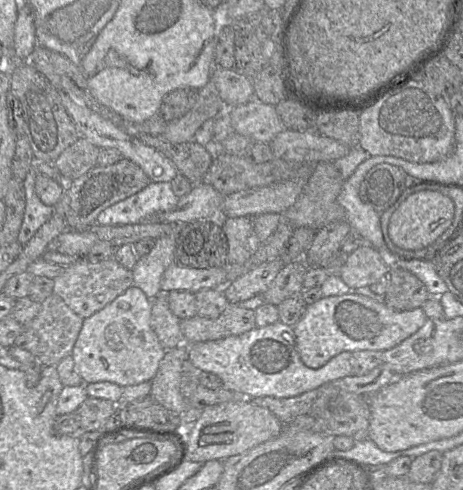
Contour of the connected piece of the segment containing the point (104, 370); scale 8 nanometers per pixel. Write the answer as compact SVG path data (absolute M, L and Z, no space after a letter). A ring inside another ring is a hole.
M133 285L103 309L83 320L71 357L75 371L84 384L111 382L126 387L146 381L151 382L166 352L151 327L151 309L152 299Z

